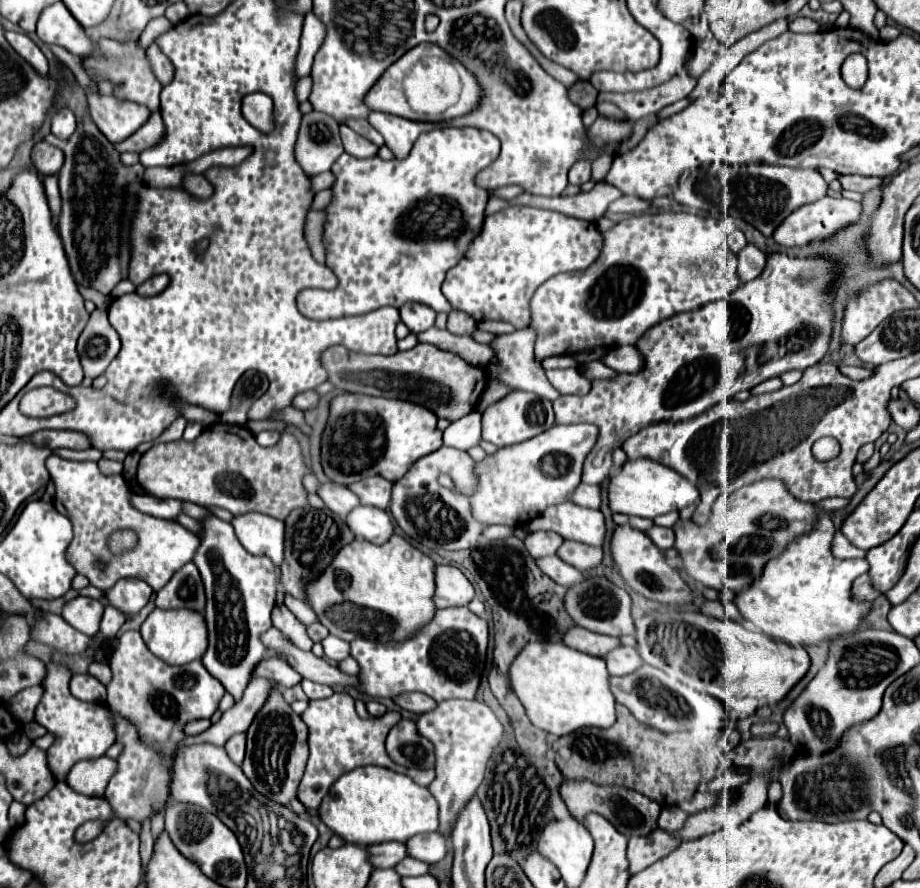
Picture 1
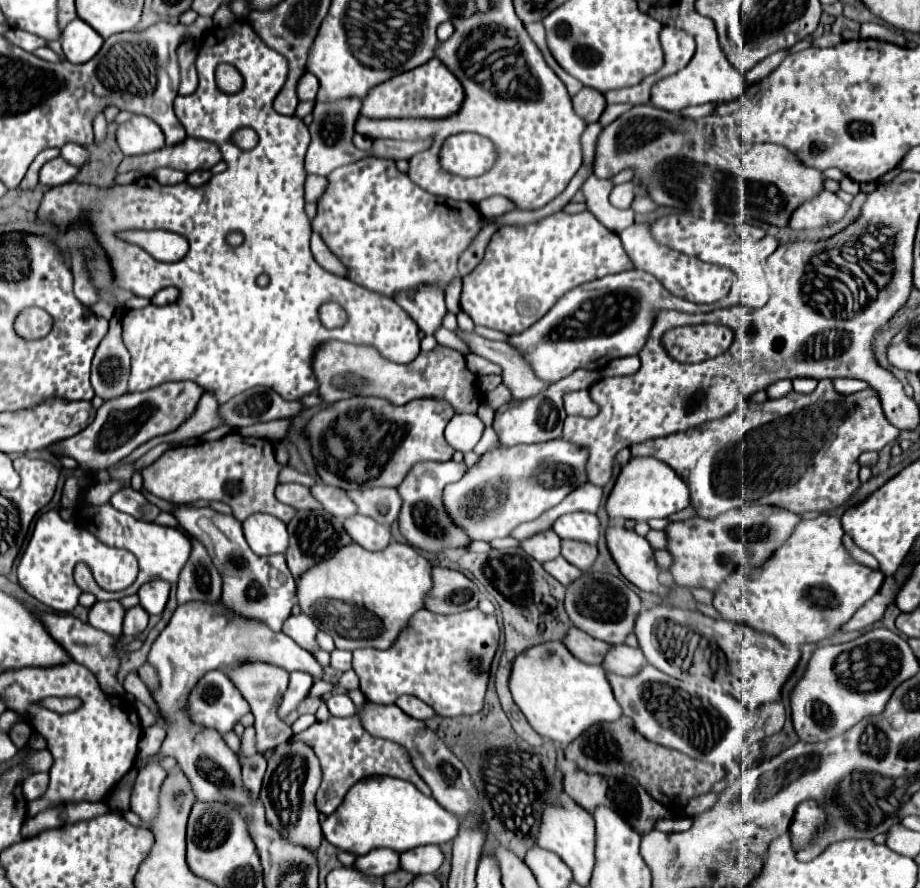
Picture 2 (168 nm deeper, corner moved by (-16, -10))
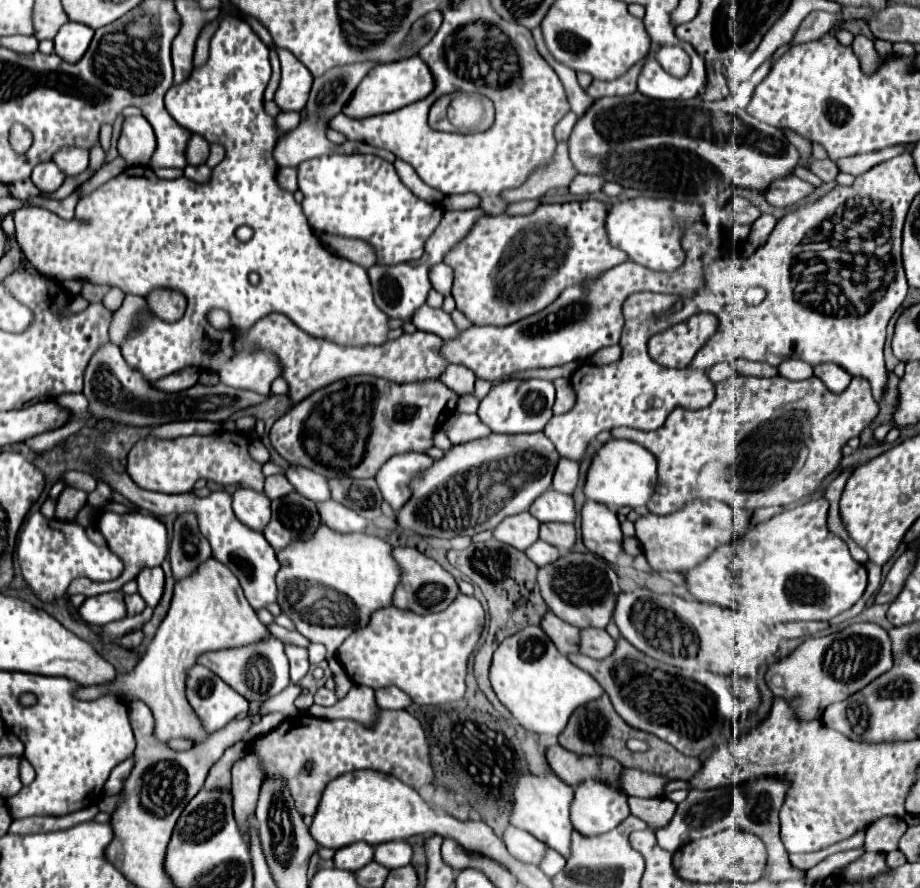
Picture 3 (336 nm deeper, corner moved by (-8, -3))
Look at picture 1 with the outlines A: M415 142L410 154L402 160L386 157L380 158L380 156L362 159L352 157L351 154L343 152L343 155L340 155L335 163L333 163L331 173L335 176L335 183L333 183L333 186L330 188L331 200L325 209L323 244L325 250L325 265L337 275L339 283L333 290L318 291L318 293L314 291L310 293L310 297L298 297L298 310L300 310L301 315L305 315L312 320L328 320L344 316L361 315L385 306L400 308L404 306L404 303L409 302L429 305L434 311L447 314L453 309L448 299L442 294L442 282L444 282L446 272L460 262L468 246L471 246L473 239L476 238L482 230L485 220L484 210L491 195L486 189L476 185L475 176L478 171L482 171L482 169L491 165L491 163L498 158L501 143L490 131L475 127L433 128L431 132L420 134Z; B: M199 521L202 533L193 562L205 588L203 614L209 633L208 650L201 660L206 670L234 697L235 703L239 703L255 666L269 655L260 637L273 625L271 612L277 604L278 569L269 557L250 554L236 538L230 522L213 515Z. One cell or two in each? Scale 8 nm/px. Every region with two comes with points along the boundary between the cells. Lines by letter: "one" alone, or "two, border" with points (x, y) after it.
A: one
B: one

